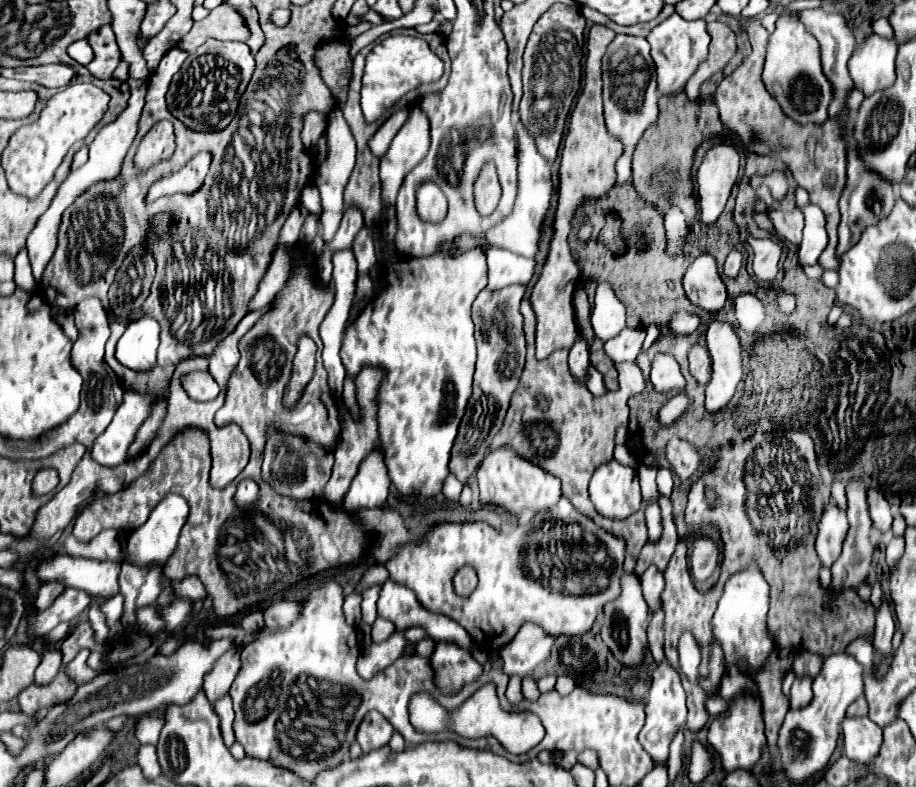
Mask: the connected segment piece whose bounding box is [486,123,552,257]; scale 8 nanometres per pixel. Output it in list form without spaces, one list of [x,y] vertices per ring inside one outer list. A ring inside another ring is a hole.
[[[522,123],[514,125],[516,129],[516,139],[518,139],[518,179],[520,179],[520,189],[516,197],[516,205],[510,217],[506,217],[500,225],[488,231],[486,241],[494,247],[504,247],[508,251],[514,251],[524,257],[534,257],[536,247],[538,247],[538,229],[544,221],[544,215],[550,207],[552,199],[552,179],[550,179],[550,165],[548,161],[536,151],[534,139],[524,131]]]

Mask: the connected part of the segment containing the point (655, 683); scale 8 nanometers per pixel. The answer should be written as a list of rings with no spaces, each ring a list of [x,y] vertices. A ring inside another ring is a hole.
[[[662,659],[662,663],[652,673],[652,687],[646,699],[646,725],[638,737],[642,747],[650,753],[654,761],[668,759],[668,745],[684,721],[686,721],[686,695],[682,689],[680,673],[672,669],[668,659]]]

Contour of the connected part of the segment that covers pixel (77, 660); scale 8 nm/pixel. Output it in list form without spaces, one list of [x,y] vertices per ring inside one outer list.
[[[88,649],[80,651],[80,655],[76,655],[76,657],[74,657],[74,661],[66,667],[68,675],[70,675],[78,685],[82,685],[82,683],[86,683],[86,681],[90,681],[92,677],[96,677],[96,675],[98,675],[98,671],[88,669],[88,665],[86,665],[88,655],[90,655],[90,651],[88,651]]]

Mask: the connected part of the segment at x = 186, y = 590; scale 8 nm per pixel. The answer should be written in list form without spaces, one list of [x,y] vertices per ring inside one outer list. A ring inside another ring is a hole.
[[[188,577],[188,579],[184,579],[182,583],[176,583],[176,581],[172,581],[172,585],[174,585],[174,593],[176,593],[176,597],[188,597],[188,599],[192,599],[192,601],[204,601],[206,599],[206,589],[204,589],[204,585],[198,581],[198,577]]]

